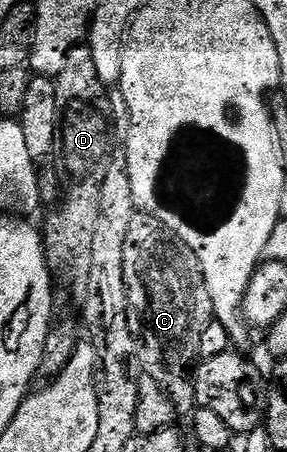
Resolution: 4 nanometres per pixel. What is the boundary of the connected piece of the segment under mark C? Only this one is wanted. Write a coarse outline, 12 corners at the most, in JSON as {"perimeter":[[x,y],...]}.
{"perimeter":[[139,212],[123,244],[129,331],[178,419],[215,320],[203,268]]}

